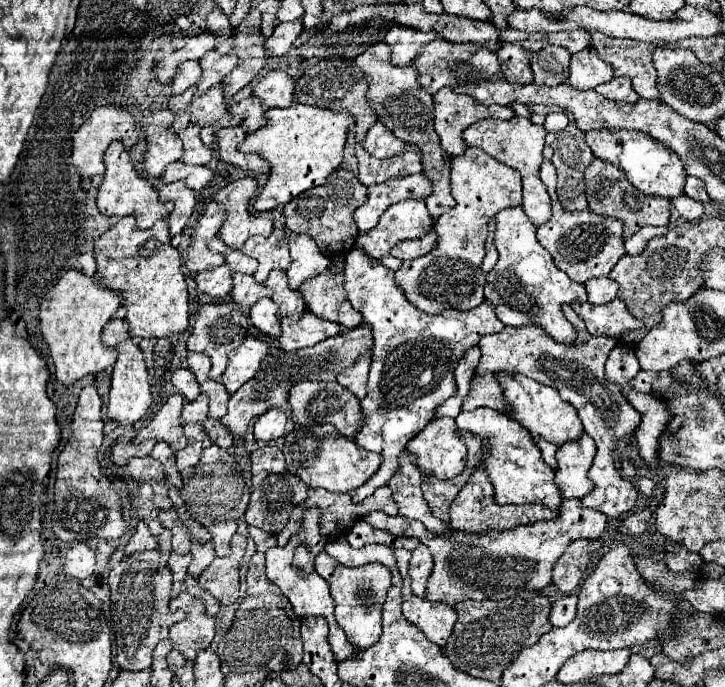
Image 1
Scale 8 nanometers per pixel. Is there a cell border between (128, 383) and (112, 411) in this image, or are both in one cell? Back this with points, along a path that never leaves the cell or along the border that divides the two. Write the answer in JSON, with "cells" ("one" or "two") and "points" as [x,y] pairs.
{"cells":"one","points":[[116,394]]}

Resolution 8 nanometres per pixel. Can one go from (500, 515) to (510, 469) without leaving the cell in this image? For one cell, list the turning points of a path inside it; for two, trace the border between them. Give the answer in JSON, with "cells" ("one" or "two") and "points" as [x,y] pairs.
{"cells":"two","points":[[481,464],[484,466],[486,477],[489,477],[490,485],[493,485],[494,501],[497,504],[541,504],[541,506],[557,512]]}

